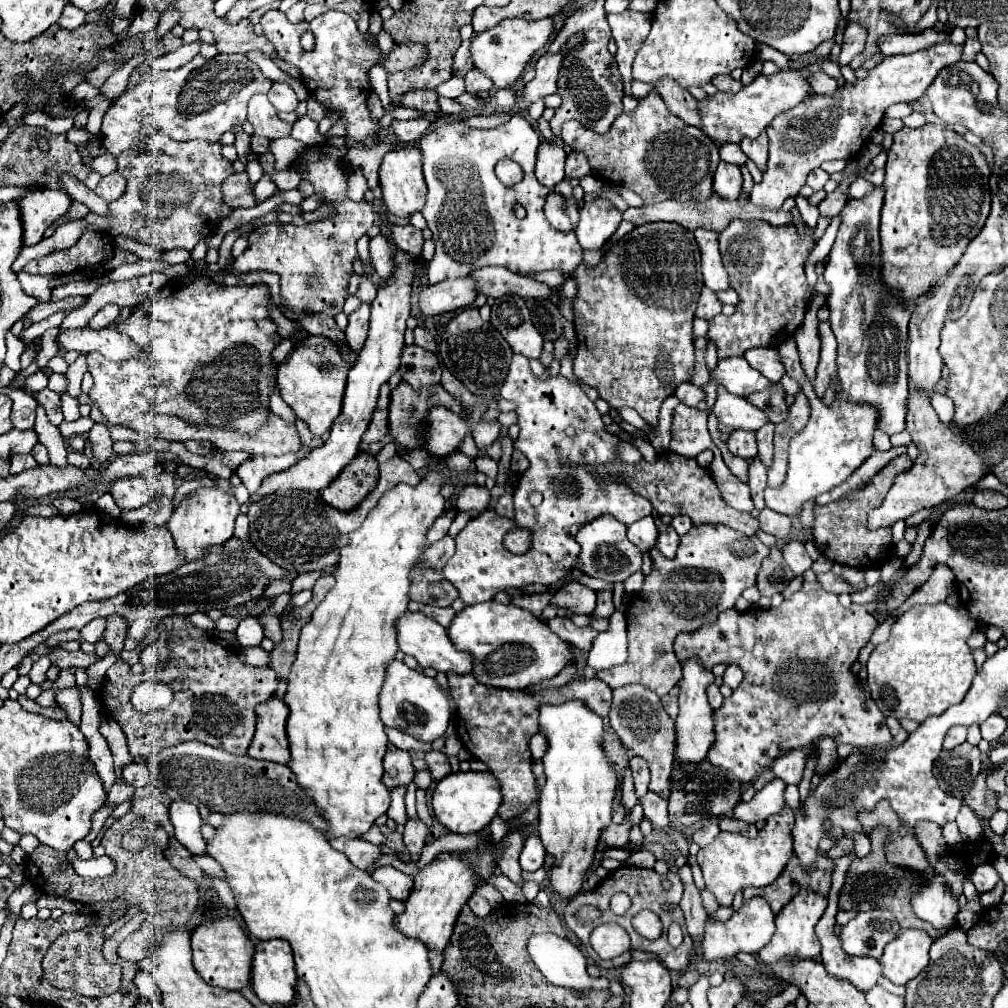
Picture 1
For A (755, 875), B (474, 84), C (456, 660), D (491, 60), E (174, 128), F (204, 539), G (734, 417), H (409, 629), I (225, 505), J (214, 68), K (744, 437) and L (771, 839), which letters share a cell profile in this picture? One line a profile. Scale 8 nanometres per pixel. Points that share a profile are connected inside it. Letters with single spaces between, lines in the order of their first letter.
A L
B
C H
D
E J
F I
G
K

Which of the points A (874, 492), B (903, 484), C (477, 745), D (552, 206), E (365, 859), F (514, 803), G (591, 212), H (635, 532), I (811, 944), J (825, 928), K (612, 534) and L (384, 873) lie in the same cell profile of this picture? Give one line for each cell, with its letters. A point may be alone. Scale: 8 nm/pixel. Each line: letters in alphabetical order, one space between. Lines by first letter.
A
B
C F
D
E
G
H
I
J
K
L

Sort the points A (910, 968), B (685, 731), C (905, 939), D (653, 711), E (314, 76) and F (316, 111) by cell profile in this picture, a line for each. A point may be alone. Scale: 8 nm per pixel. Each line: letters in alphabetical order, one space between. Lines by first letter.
A C
B
D
E
F

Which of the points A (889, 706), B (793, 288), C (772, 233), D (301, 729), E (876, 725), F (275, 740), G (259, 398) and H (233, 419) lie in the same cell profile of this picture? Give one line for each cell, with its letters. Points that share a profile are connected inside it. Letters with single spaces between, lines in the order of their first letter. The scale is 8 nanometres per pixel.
A
B C
D
E
F
G H

